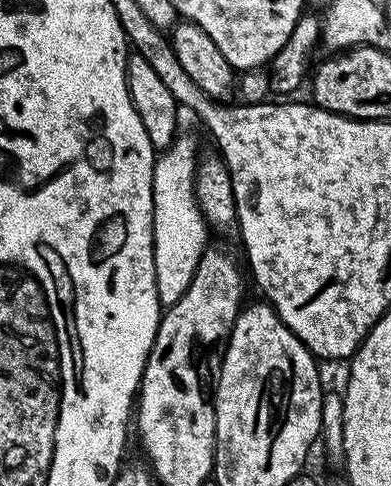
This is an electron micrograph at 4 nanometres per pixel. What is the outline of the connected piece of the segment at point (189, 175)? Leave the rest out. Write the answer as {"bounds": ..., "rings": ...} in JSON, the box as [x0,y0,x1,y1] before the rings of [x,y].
{"bounds":[152,136,210,308],"rings":[[[177,136],[157,157],[152,177],[154,268],[158,300],[164,308],[178,304],[178,300],[182,300],[186,288],[190,288],[190,280],[194,280],[198,260],[210,242],[210,230],[204,225],[204,217],[198,208],[194,192],[197,157],[198,145],[196,146],[195,140]]]}

